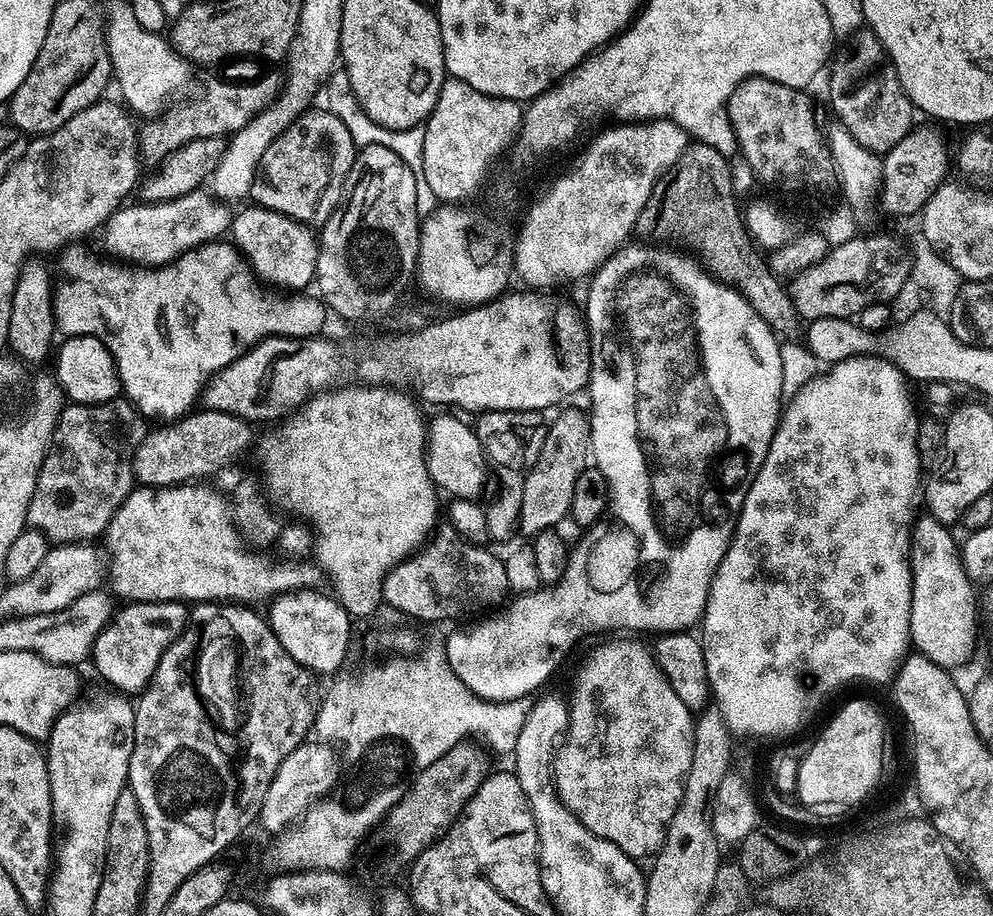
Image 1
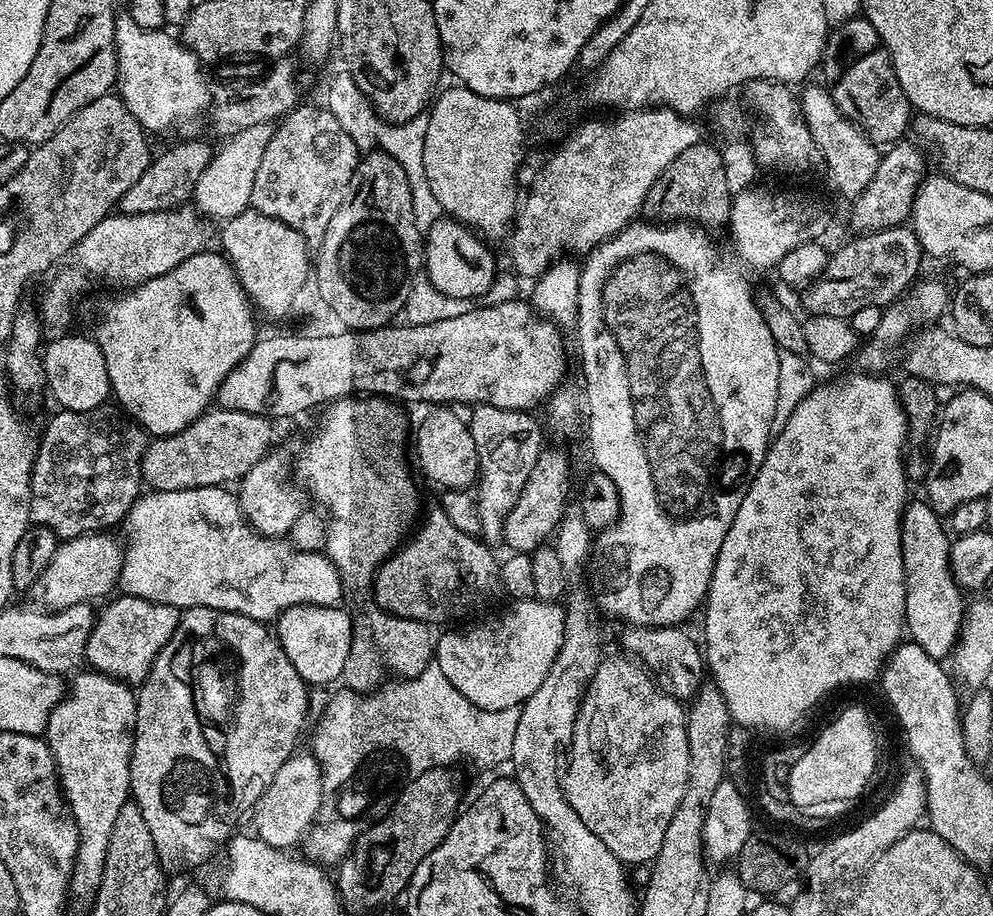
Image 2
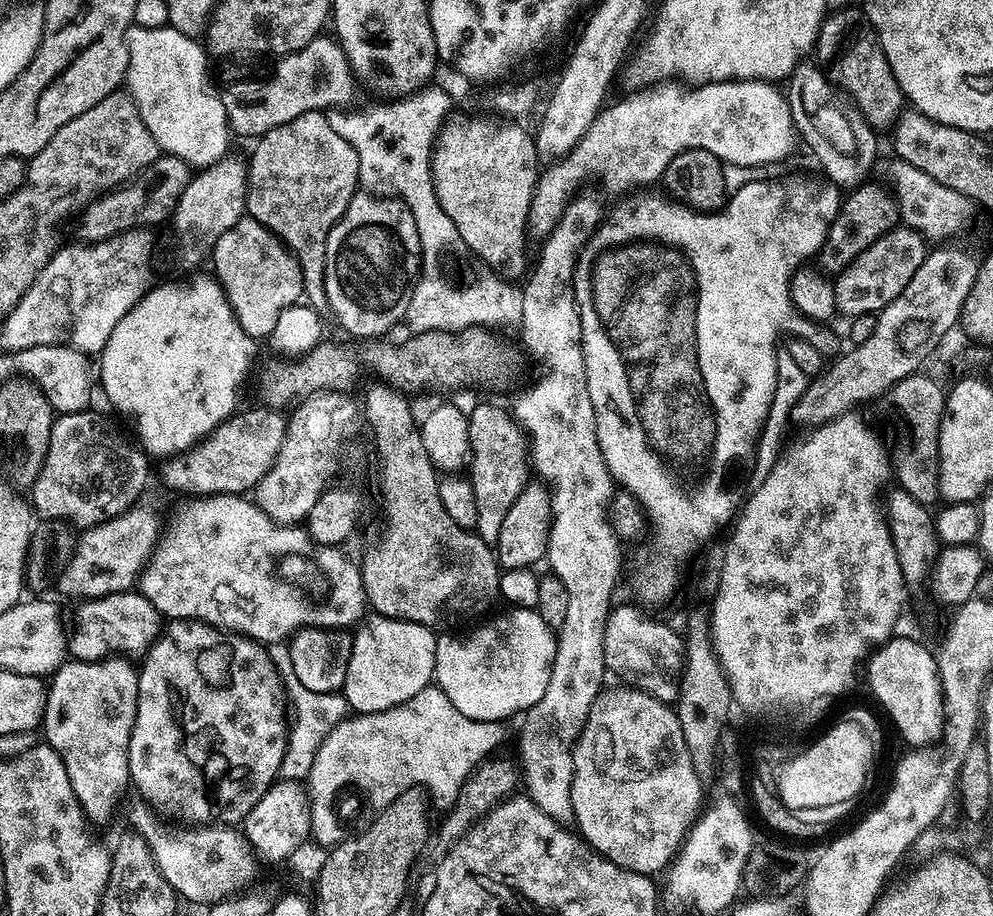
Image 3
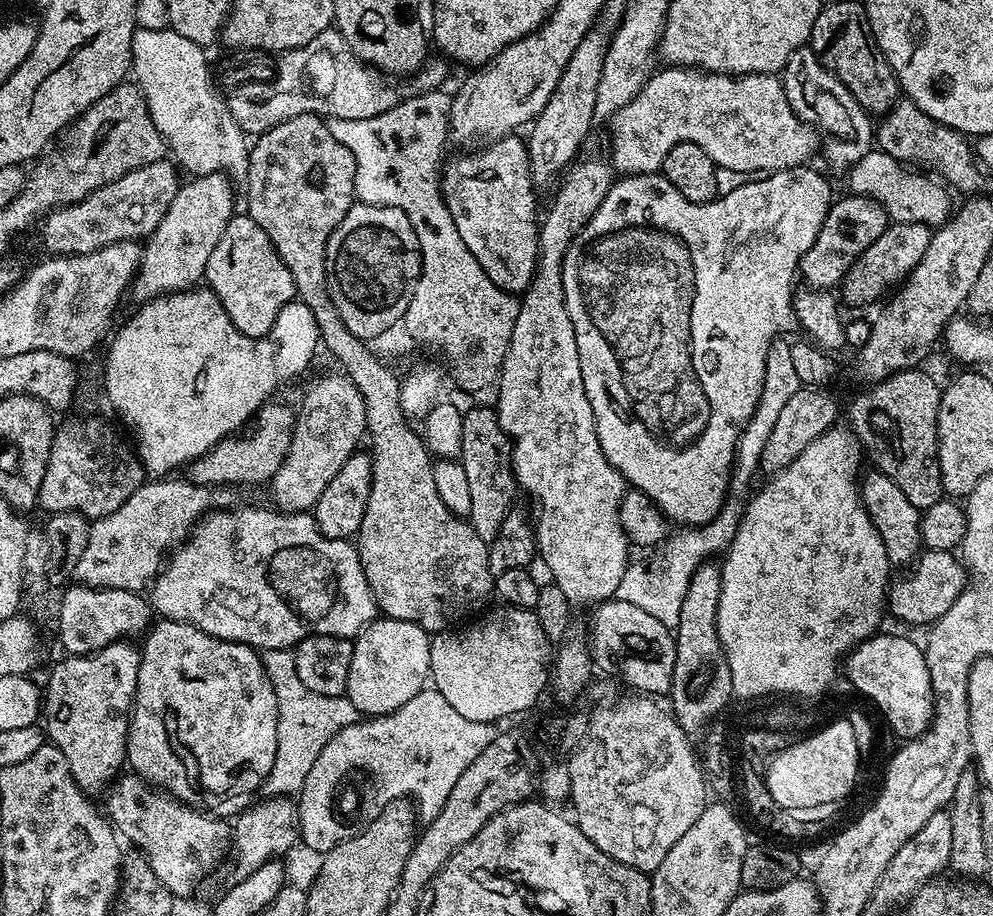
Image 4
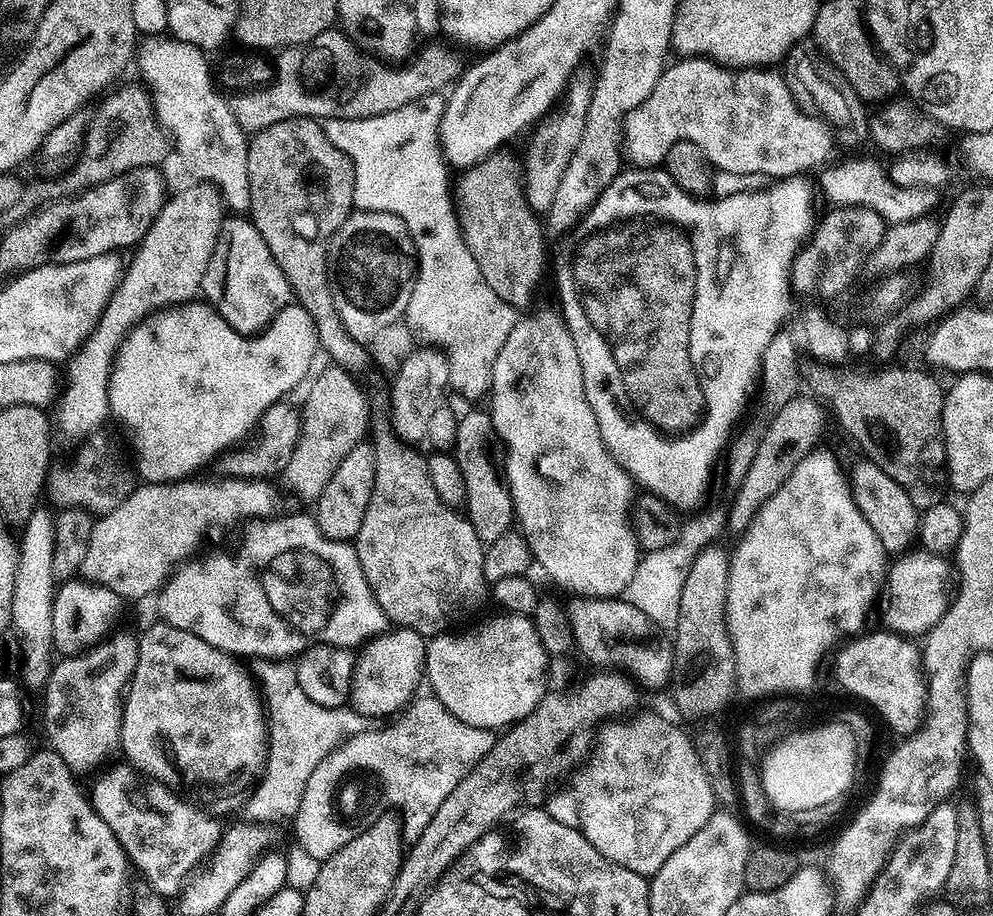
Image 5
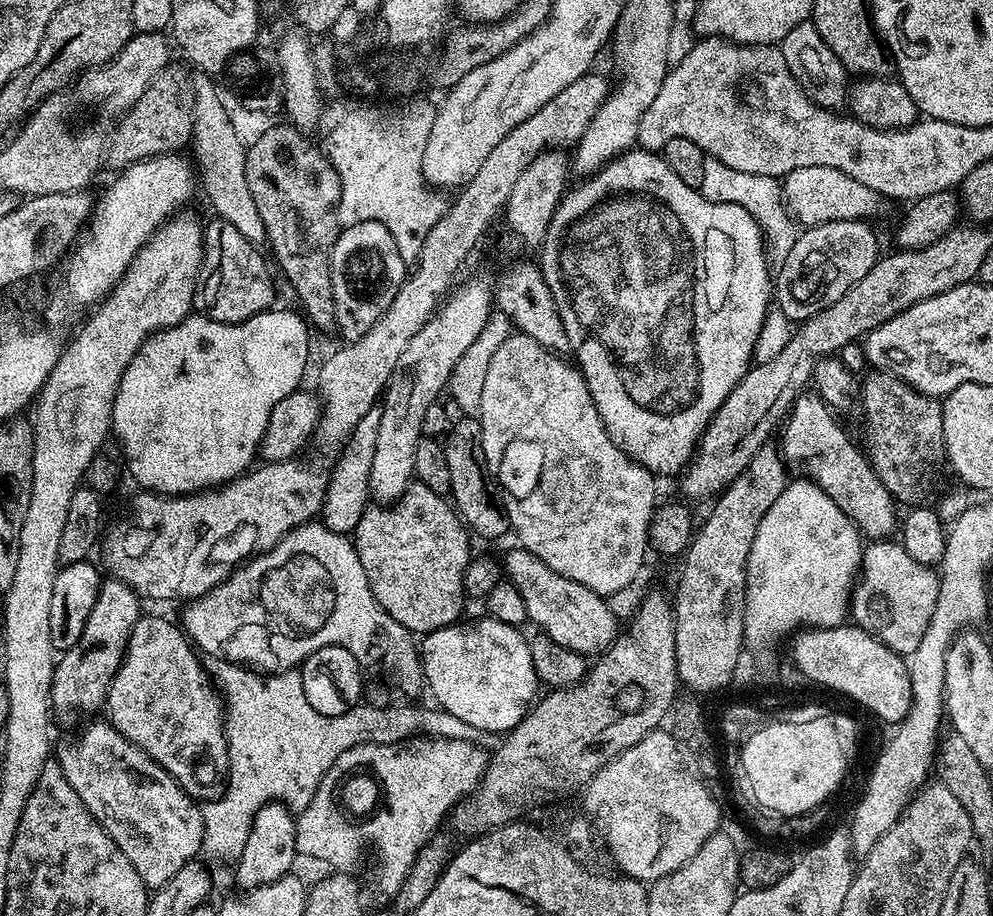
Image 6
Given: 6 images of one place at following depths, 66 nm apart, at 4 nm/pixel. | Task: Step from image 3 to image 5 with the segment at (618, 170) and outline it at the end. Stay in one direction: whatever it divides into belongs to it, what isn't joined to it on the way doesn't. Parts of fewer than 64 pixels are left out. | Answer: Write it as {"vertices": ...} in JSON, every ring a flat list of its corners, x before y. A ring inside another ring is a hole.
{"vertices":[[680,58,677,64,669,63,665,67,664,73,658,78,658,82,654,86,650,98,646,98,646,102,642,102,642,106,638,106,624,119,624,147,626,149,627,159,629,156,632,159,631,163,633,165,642,168,663,165,670,146,674,146,678,142,685,140,686,142,694,142,694,146,698,146,698,150,702,150,702,154,706,154,706,158,713,169,721,172,729,172,730,174,746,174,753,178,759,178,759,176,772,176,771,178,799,176,801,174,811,173,811,168,816,170,821,166,827,165,833,159,831,158,832,136,834,137,833,129,829,128,820,117,811,116,810,113,803,112,798,107,796,99,790,94,783,75,779,71,773,70,768,66,763,68,732,68,723,64,717,64,715,60,709,60,707,58]]}

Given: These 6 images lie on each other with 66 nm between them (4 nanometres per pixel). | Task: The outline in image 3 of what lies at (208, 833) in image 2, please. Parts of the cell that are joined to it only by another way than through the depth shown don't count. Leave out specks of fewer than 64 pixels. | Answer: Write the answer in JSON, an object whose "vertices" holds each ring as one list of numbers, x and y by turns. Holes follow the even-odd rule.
{"vertices":[[174,620,163,629,162,635,148,649,139,665,138,706,134,730,130,734,128,747,128,774,133,789,140,791,147,807,161,817,169,816,172,820,181,820,184,826,236,826,243,822,254,806,280,776,282,758,288,745,288,729,290,727,290,708,286,703,286,687,276,663,272,660,271,651,251,636,241,635,202,620]]}

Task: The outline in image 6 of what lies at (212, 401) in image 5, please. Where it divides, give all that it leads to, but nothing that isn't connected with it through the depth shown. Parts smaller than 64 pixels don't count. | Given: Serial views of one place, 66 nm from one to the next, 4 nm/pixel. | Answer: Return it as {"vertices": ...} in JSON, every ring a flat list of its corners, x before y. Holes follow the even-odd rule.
{"vertices":[[269,310,253,316,250,326,233,326,212,320,209,316,189,314,182,322,178,322,178,326,155,332,140,347,138,354,134,354,130,366,126,366,126,374,122,374,122,382,114,398,112,432,120,439,120,444,124,447,124,456,128,459,128,468,132,471,133,478,140,483,141,489,158,492,162,496,186,496,193,492,202,492,227,484,229,480,243,476,253,467,252,459,257,459,260,443,266,434,266,426,270,422,270,410,274,410,274,406,278,406,282,398,286,398,301,387,300,379,303,378,304,367,308,364,309,325,298,314,297,317,294,313,288,312,283,316,282,313,276,311]]}

